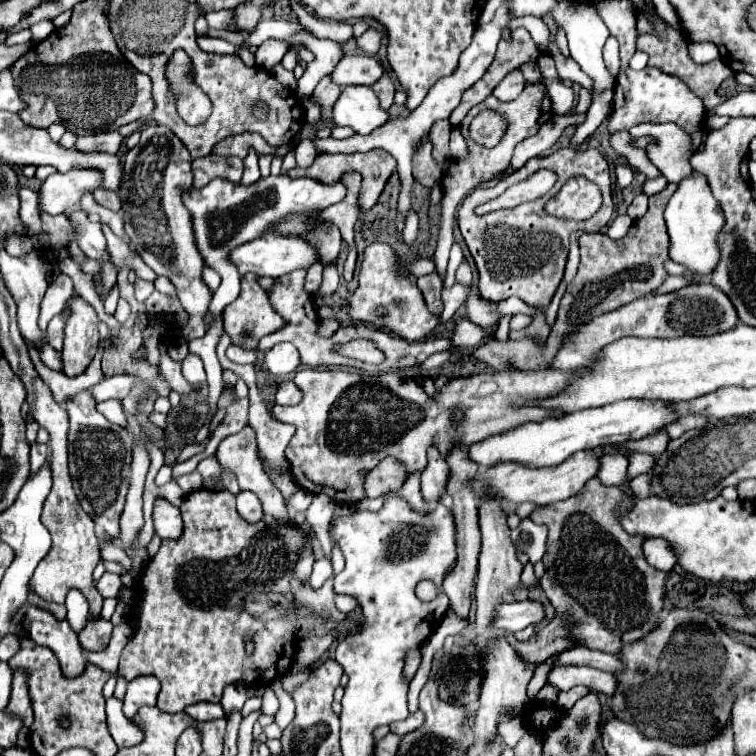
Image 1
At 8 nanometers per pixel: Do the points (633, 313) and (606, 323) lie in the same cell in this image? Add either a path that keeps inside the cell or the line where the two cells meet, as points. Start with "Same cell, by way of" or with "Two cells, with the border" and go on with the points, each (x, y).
Same cell, by way of (619, 316)

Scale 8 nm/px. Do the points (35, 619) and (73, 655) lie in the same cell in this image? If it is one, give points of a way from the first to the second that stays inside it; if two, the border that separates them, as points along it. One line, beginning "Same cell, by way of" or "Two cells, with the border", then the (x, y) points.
Same cell, by way of (50, 620), (70, 651)

